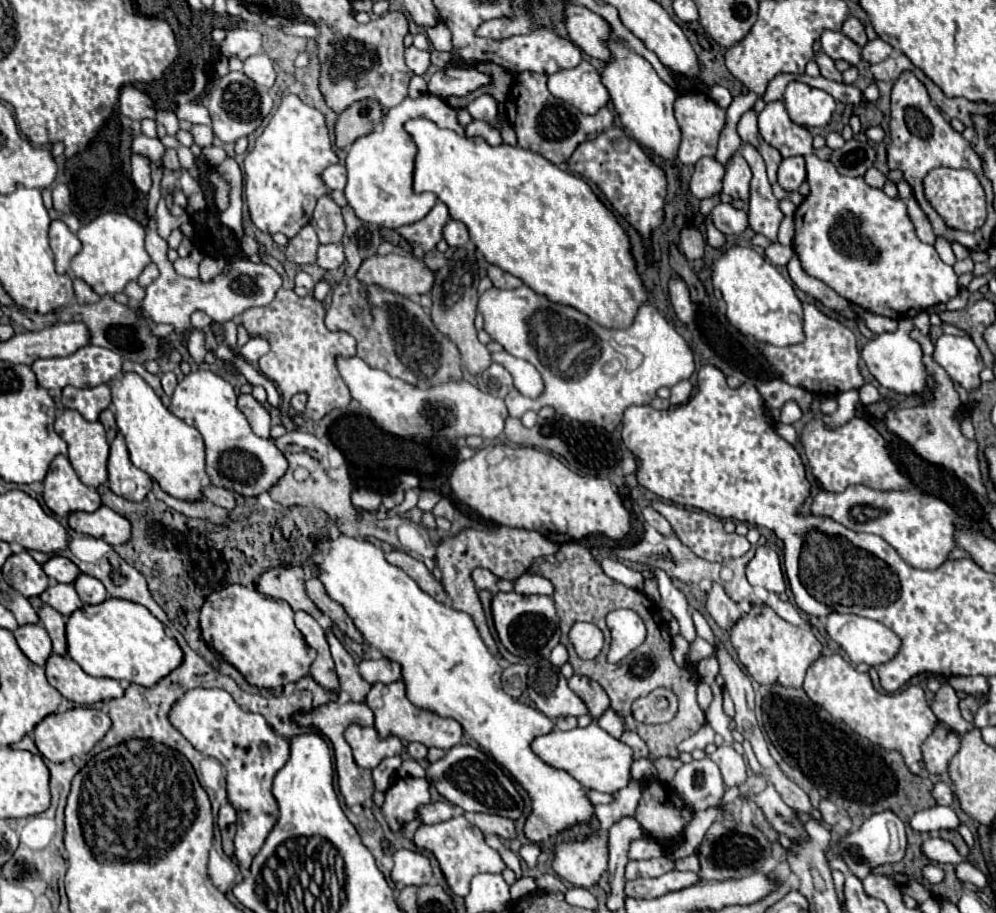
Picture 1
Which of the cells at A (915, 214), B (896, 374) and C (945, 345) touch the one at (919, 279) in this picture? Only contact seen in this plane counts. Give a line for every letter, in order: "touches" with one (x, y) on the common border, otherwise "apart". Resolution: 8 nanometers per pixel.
A: touches (914, 227)
B: touches (906, 318)
C: apart

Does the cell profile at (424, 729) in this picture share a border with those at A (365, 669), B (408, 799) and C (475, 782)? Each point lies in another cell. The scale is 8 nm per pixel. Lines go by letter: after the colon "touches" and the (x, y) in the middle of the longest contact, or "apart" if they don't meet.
A: touches (384, 682)
B: apart
C: touches (453, 745)

